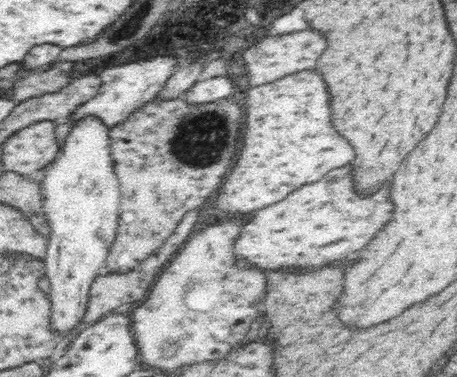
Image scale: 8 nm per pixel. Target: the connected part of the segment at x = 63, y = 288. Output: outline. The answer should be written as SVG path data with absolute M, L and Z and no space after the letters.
M88 117L81 120L75 120L75 122L73 122L73 126L71 126L71 132L69 132L69 136L65 138L65 142L63 142L63 146L60 148L58 157L50 165L47 165L45 168L43 168L45 171L45 178L43 178L43 181L40 184L40 190L43 201L43 212L45 215L45 220L47 220L47 224L50 228L50 232L47 234L47 250L44 254L42 254L42 257L44 261L45 275L50 282L50 290L47 295L48 299L51 301L51 330L56 330L56 332L59 334L67 334L67 332L71 332L71 330L75 329L79 324L82 324L83 316L85 316L88 306L90 286L93 280L95 280L95 277L104 272L106 258L110 254L109 250L113 244L113 241L115 240L115 237L117 236L120 205L120 185L119 179L117 179L117 175L115 175L114 160L111 156L109 133L108 126L105 126L102 122L100 122L99 118L97 117Z

